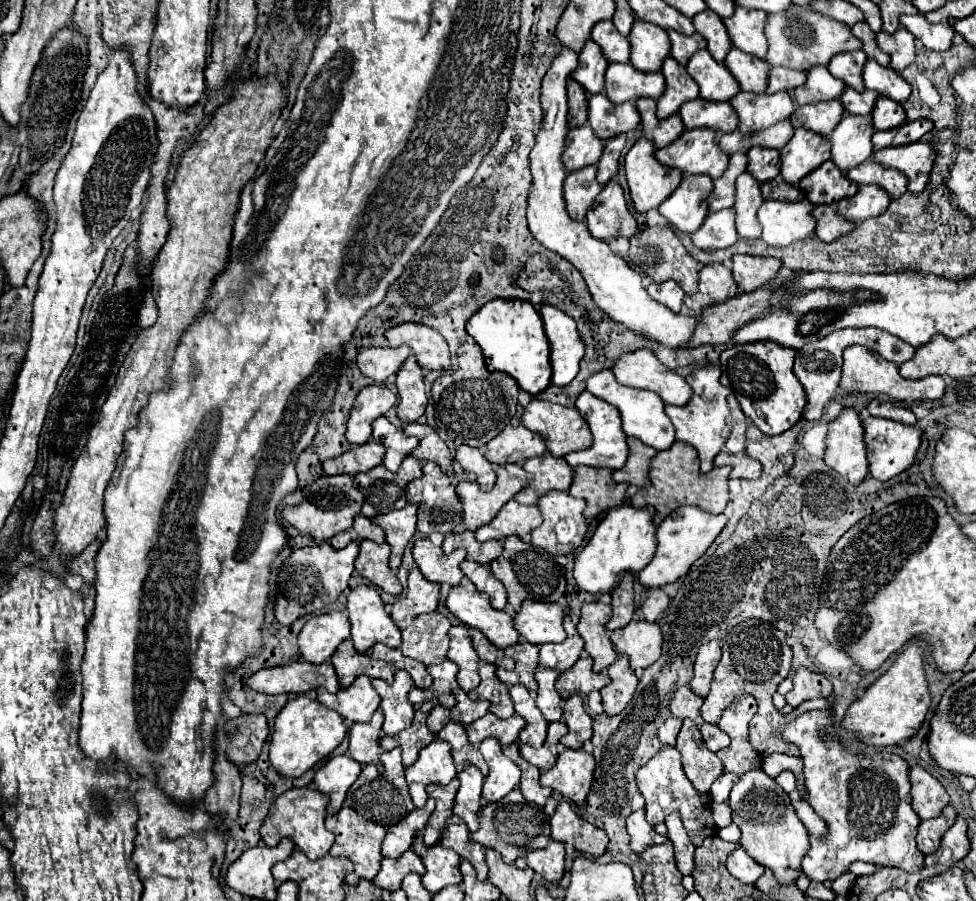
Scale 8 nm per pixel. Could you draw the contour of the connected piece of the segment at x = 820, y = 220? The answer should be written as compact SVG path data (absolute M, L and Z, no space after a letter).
M822 204L822 206L814 206L814 218L816 218L816 236L824 242L832 242L836 238L840 238L842 234L850 232L856 228L854 222L846 220L844 216L840 216L834 208L834 204Z

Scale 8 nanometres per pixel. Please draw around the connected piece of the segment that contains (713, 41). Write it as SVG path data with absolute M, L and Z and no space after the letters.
M704 10L692 18L692 24L700 36L706 38L708 42L708 52L716 62L724 62L726 52L732 48L730 36L720 20L712 10Z

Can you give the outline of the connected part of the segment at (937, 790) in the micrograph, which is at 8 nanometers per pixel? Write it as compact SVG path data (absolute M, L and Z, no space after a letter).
M914 766L910 770L910 782L914 812L920 816L920 820L936 818L948 804L948 794L944 786L920 766Z

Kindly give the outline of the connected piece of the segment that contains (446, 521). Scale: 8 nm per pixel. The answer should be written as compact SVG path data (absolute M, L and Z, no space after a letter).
M426 462L424 468L422 468L422 476L412 480L408 486L406 486L406 496L408 496L408 502L410 504L418 504L418 526L416 530L430 536L432 532L440 532L440 534L450 534L454 532L456 526L462 524L462 502L460 502L460 496L456 492L456 486L462 482L462 480L474 480L474 474L442 474L438 464L434 462Z

